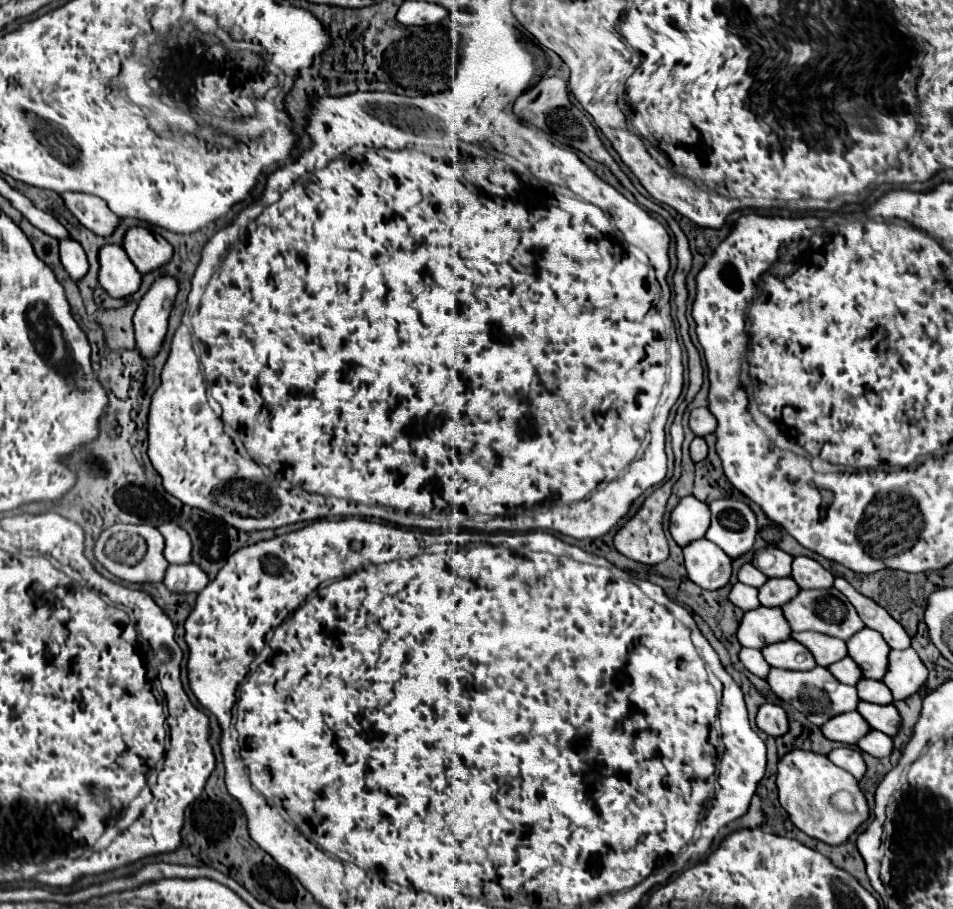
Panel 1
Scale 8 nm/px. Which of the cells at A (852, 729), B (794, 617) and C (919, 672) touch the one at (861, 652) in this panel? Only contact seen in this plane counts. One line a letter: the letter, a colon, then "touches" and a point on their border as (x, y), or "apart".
A: apart
B: touches (854, 633)
C: touches (887, 665)

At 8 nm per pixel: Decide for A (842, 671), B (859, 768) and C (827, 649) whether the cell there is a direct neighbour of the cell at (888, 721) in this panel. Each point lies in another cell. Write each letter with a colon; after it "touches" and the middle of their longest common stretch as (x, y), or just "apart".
A: apart
B: apart
C: apart

